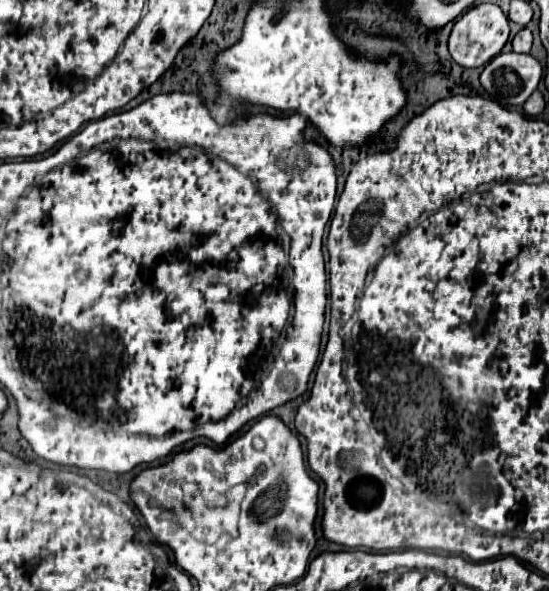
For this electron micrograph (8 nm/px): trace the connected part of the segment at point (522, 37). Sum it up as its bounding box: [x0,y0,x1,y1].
[512,28,532,52]

